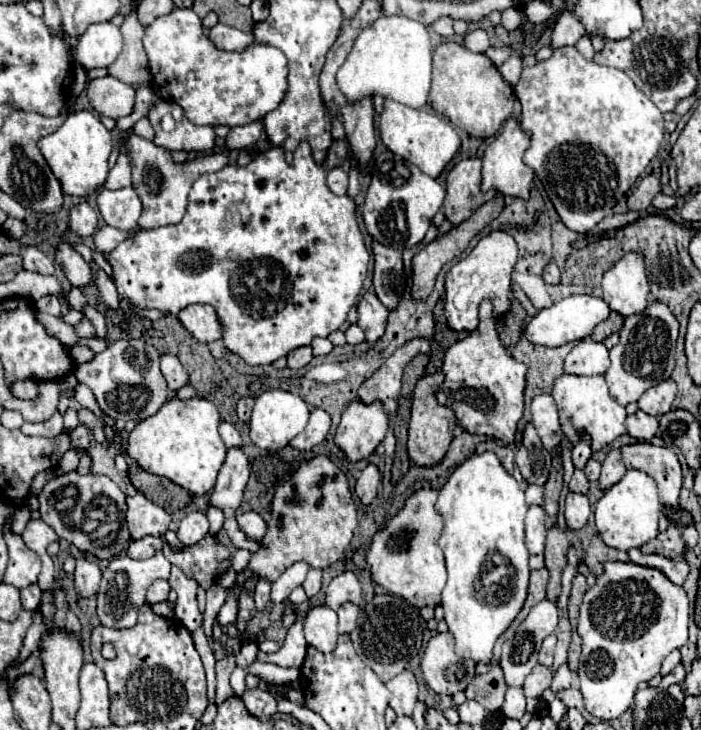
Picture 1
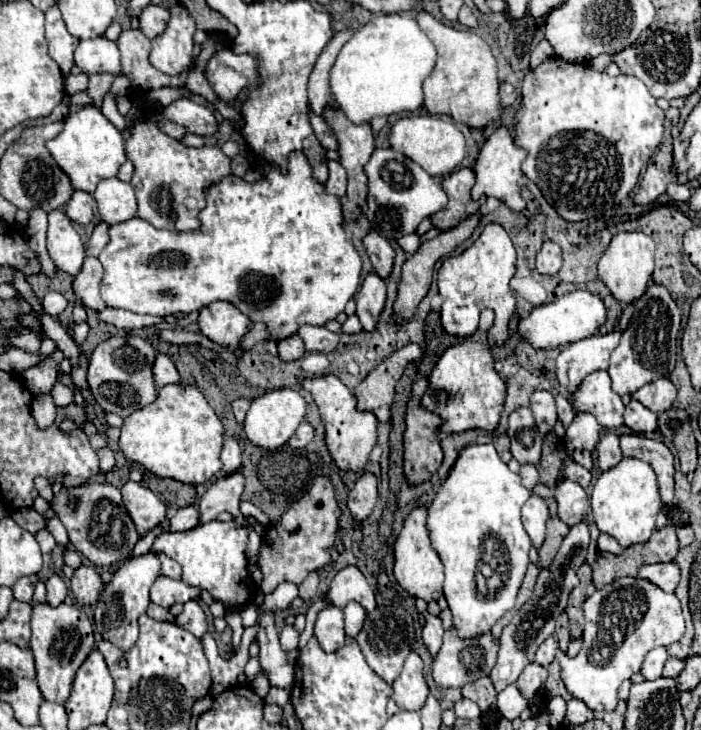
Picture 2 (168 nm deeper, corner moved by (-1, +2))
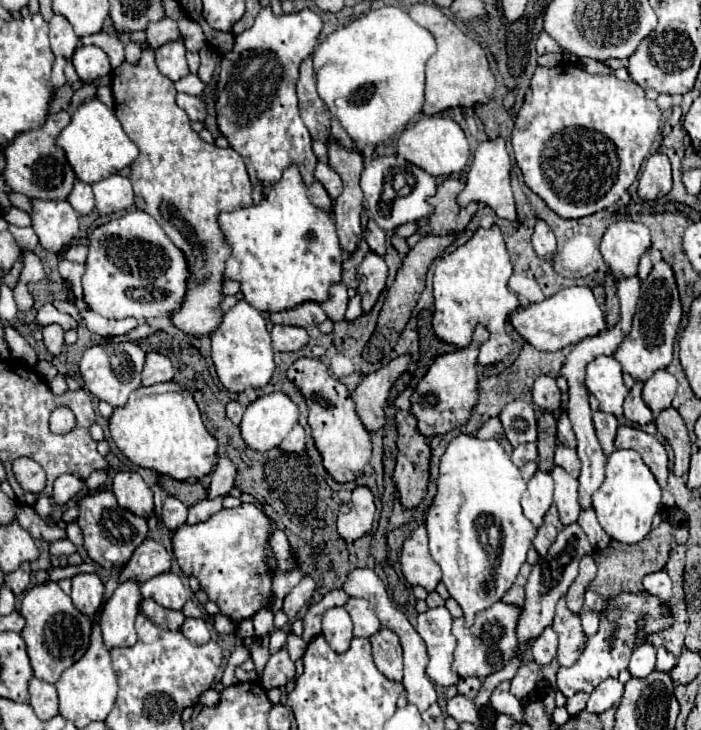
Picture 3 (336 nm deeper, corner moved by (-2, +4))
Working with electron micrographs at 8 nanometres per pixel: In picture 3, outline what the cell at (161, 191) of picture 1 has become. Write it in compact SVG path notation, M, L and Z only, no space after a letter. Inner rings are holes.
M145 49L143 57L137 65L131 65L123 61L111 75L111 89L115 99L115 115L121 121L123 129L127 131L127 137L139 147L139 157L131 165L131 185L135 191L135 205L139 211L147 211L169 235L169 239L187 255L189 261L189 283L187 283L187 297L179 311L171 317L171 321L191 335L211 335L219 323L223 313L217 311L217 303L223 299L221 295L221 273L225 267L225 259L229 257L229 245L225 243L219 225L217 215L221 211L233 211L245 205L251 205L251 181L243 163L243 157L229 149L215 147L211 143L205 143L193 129L187 113L177 107L175 103L175 85L171 79L167 79L155 65L155 53L153 49Z

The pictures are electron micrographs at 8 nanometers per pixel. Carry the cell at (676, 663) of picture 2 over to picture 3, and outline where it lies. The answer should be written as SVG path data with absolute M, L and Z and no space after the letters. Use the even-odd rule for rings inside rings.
M659 647L657 649L657 669L659 671L669 673L671 667L675 667L675 663L677 663L677 657L671 655L671 651L667 651L665 647Z

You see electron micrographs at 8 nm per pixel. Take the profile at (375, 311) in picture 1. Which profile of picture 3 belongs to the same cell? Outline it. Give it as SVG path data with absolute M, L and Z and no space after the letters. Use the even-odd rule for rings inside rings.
M369 253L357 269L357 295L361 297L363 313L369 313L377 303L387 281L387 265L377 253Z

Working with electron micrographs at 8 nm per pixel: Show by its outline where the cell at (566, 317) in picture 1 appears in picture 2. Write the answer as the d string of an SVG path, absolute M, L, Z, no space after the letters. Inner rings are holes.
M572 291L554 303L534 307L526 319L520 319L518 333L524 339L528 339L528 343L534 349L550 351L560 345L592 337L604 325L604 321L606 321L606 307L598 295L592 295L590 291Z

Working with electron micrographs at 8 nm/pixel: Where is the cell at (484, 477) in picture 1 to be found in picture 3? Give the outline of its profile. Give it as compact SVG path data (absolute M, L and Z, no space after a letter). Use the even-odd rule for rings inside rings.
M471 435L455 437L441 457L437 495L427 513L427 533L431 557L439 563L443 571L443 583L449 595L461 605L467 627L473 625L477 613L485 611L511 589L515 577L525 563L527 551L533 547L535 527L523 515L521 495L527 489L519 469L513 465L511 457L505 453L499 441L477 439Z

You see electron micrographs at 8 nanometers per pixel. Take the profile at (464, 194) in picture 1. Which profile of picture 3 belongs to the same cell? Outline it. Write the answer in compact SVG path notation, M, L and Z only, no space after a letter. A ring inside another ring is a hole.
M445 179L437 185L437 195L429 199L429 203L435 207L433 215L427 219L417 221L419 223L419 233L421 235L447 235L447 233L461 233L471 215L467 213L467 209L459 207L457 203L457 195L461 193L461 189L465 187L465 183L461 179Z

